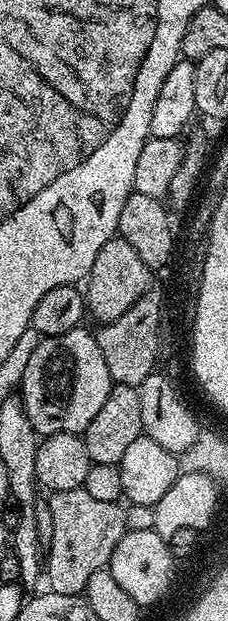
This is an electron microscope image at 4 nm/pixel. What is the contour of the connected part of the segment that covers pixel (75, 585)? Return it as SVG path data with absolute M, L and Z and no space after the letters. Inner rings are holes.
M83 489L53 492L48 501L52 508L52 544L44 554L44 578L50 581L49 593L81 595L88 579L109 567L116 544L127 532L126 511L119 503L88 496Z

